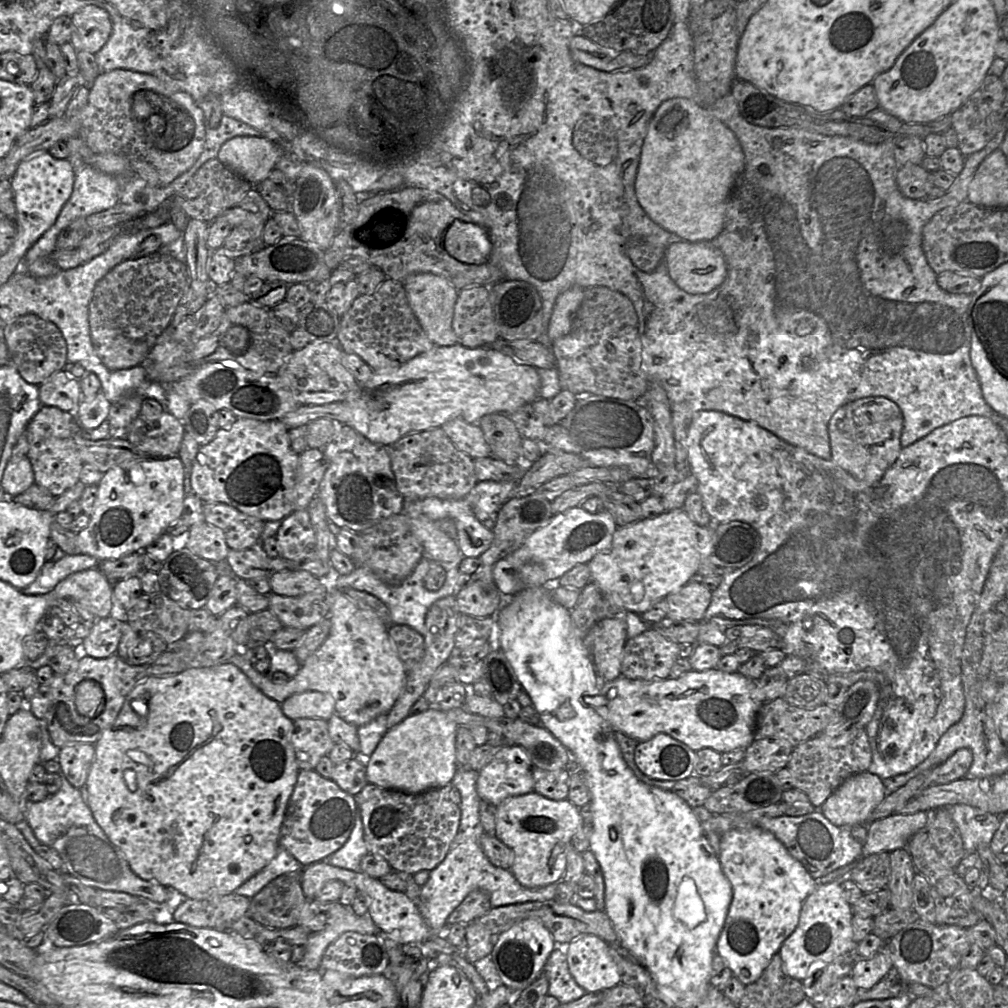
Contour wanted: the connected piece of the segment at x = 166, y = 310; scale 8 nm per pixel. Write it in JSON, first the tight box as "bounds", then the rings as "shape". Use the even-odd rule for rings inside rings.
{"bounds":[89,252,191,370],"shape":[[[159,252],[134,257],[111,269],[96,285],[89,305],[89,325],[95,351],[111,370],[142,365],[160,335],[170,325],[181,298],[189,290],[191,277],[186,263]]]}

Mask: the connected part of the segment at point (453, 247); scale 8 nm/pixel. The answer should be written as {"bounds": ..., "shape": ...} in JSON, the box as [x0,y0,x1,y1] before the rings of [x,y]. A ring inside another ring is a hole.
{"bounds":[444,221,491,264],"shape":[[[455,221],[446,231],[444,248],[451,257],[465,264],[483,264],[491,256],[486,230],[461,221]]]}

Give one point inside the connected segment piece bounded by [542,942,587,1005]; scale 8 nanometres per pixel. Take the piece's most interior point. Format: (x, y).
(562, 985)

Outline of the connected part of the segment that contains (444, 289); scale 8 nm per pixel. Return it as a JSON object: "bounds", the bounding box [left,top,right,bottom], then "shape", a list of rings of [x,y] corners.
{"bounds":[402,273,458,346],"shape":[[[432,273],[411,274],[402,284],[406,291],[409,306],[430,341],[435,346],[457,344],[452,321],[458,290],[445,278]]]}

